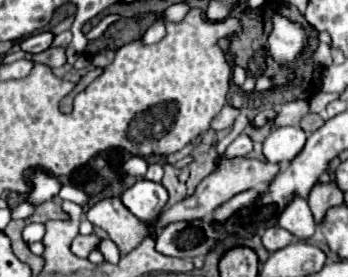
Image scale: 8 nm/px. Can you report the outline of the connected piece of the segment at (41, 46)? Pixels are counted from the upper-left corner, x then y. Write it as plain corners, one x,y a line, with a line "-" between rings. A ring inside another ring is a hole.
38,32
38,34
32,34
32,36
24,38
20,42
20,48
28,54
40,54
40,52
44,52
52,46
52,40
54,40
52,32

